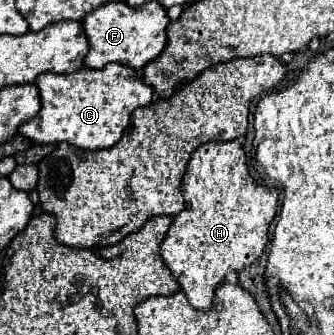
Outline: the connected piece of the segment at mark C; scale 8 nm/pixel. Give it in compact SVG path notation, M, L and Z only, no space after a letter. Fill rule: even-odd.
M109 63L103 69L83 67L73 75L47 71L37 77L35 85L41 91L41 111L37 113L37 117L23 123L19 127L19 133L39 145L67 141L79 149L91 151L113 147L129 127L131 113L137 107L147 107L153 97L153 89L141 79L141 75L121 63ZM61 77L73 79L65 95L61 95Z

